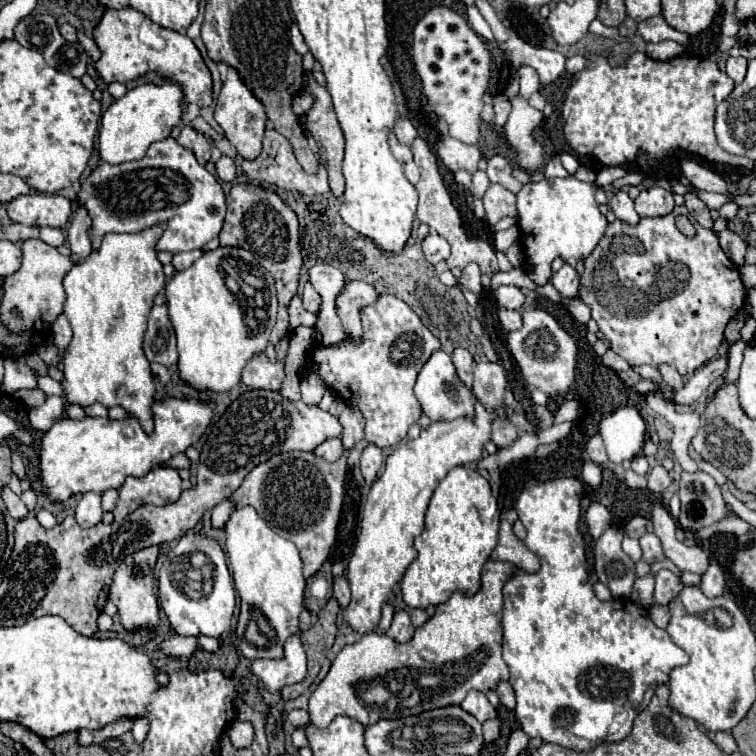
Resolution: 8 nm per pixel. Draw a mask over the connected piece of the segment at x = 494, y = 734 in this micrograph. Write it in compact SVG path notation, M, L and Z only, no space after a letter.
M490 719L482 725L482 731L484 731L484 741L486 743L492 743L494 739L498 739L500 735L500 721L498 719Z

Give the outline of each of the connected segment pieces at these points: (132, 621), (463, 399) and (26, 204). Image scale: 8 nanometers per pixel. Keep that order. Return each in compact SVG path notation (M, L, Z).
M158 545L132 553L120 563L120 567L114 573L114 581L110 585L110 601L114 601L114 605L118 607L120 623L124 625L126 631L136 631L136 629L156 631L158 629L158 623L160 623L158 597L154 595L154 567L156 567L158 553L160 553Z
M436 351L436 353L426 361L426 365L422 367L422 371L420 371L420 375L418 375L414 393L416 393L416 399L418 399L420 405L422 405L424 415L426 415L430 421L452 421L452 419L458 419L458 417L474 419L474 403L476 403L476 397L474 397L474 393L460 381L460 377L456 375L456 369L454 369L454 365L452 365L452 357L450 357L448 353L444 353L444 351Z
M46 193L20 195L8 203L8 215L22 225L62 229L72 215L72 201L62 195Z

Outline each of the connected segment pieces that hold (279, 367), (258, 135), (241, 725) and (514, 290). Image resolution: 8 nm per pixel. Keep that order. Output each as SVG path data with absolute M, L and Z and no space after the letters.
M286 335L286 347L276 349L276 363L272 363L266 355L254 357L242 371L242 381L250 389L270 389L270 391L280 391L282 381L284 381L284 357L288 353L288 343L290 337Z
M228 67L228 77L222 85L218 103L216 103L216 111L214 111L216 121L220 123L220 127L224 129L228 141L236 147L238 155L244 159L254 159L256 155L260 155L260 143L264 137L264 127L266 127L266 113L264 113L264 105L252 95L252 91L244 85L244 81L240 79L238 71L234 67Z
M234 721L228 729L228 735L236 749L244 749L250 747L254 741L254 727L248 721Z
M498 287L494 291L494 297L498 301L500 307L506 307L506 309L522 309L524 305L524 293L518 289L518 287Z

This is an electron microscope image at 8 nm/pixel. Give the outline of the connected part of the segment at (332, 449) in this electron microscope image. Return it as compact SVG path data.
M330 437L330 439L326 439L324 443L320 443L320 445L314 449L314 453L316 453L318 457L326 459L326 461L338 461L340 455L344 453L344 447L342 447L342 441L340 441L338 437Z

